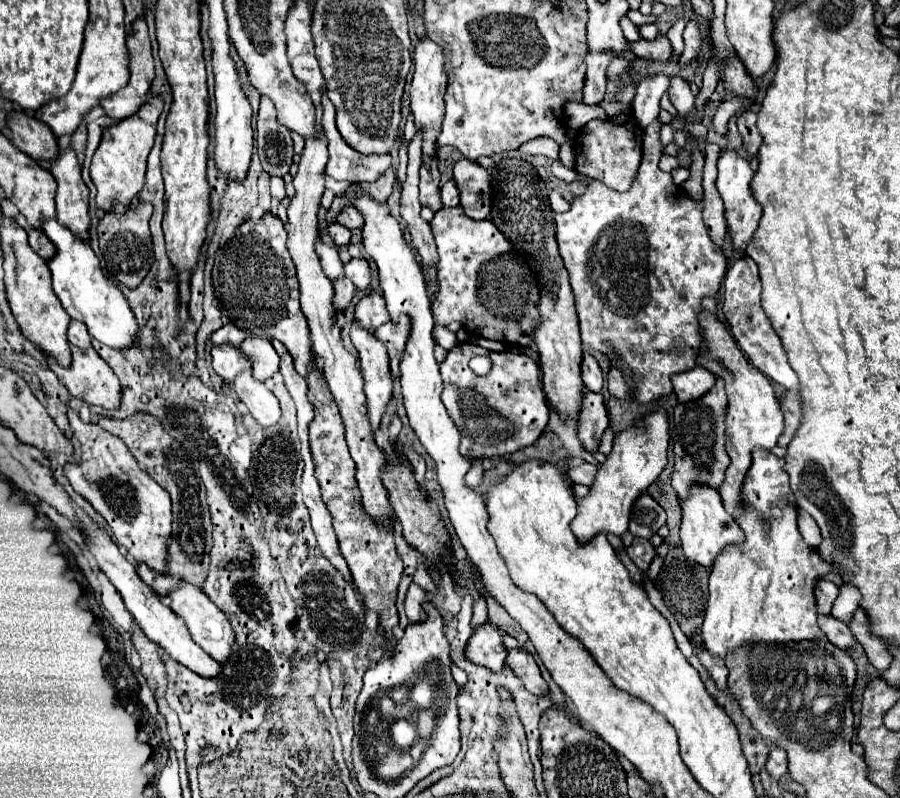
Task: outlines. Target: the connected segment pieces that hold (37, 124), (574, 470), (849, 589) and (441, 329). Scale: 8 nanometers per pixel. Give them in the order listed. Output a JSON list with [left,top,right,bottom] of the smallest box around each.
[[8,113,58,161],[568,463,597,485],[831,583,861,624],[432,325,458,351]]

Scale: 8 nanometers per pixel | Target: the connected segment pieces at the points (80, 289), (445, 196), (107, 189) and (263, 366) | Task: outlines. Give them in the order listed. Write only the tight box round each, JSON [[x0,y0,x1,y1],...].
[[42,219,138,349],[442,179,460,207],[90,95,164,211],[240,337,280,381]]

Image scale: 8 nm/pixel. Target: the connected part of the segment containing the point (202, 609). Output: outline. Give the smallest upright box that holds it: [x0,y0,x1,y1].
[170,583,236,663]

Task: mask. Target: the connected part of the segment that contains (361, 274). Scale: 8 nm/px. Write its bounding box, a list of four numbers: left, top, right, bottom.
[344,257,370,289]

